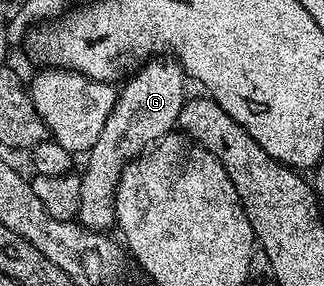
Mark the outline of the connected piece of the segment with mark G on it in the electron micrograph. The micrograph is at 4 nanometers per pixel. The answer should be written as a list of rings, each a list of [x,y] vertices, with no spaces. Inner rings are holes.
[[[154,57],[141,64],[124,80],[117,104],[99,133],[99,141],[87,152],[89,164],[80,172],[79,213],[81,226],[91,231],[108,232],[117,221],[117,187],[125,166],[141,158],[150,147],[161,142],[177,127],[179,113],[185,109],[187,72],[172,57]]]

